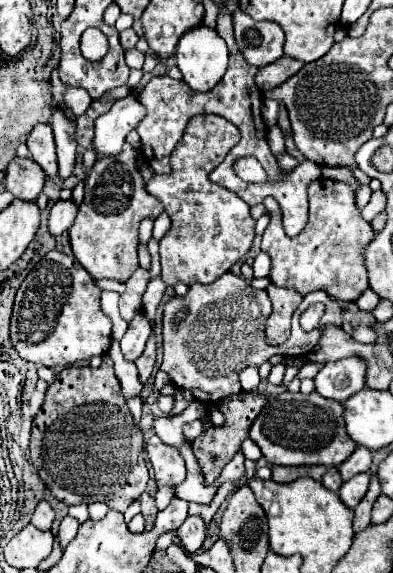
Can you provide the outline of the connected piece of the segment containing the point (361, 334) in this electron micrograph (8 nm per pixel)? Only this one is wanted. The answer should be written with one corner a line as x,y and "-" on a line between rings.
356,326
356,328
352,330
350,338
354,338
356,342
364,342
364,344
376,342
376,334
374,334
370,328
366,328
366,326

